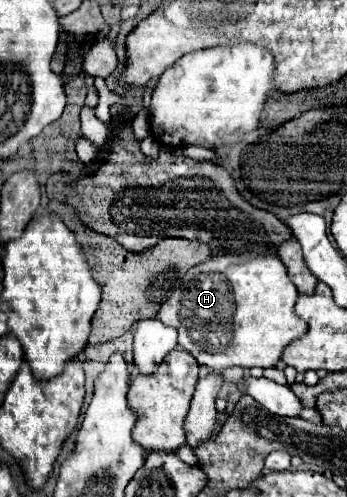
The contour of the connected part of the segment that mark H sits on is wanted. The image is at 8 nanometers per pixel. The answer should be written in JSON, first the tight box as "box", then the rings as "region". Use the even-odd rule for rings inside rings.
{"box":[157,254,309,370],"region":[[[221,254],[213,256],[197,268],[191,268],[181,286],[173,290],[169,300],[161,306],[157,318],[179,330],[179,346],[185,348],[189,354],[197,358],[199,364],[205,364],[213,370],[225,370],[229,366],[261,366],[271,368],[275,366],[283,350],[291,344],[291,340],[299,340],[309,328],[307,324],[295,314],[295,300],[297,288],[287,276],[283,262],[277,256],[259,256],[259,254]]]}

